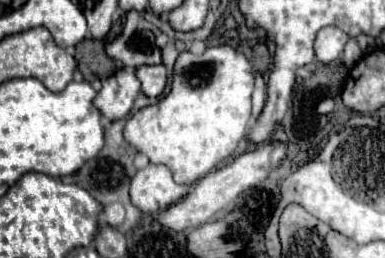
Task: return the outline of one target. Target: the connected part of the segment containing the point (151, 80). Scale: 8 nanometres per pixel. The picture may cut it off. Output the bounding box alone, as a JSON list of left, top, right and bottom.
[136,65,166,99]

